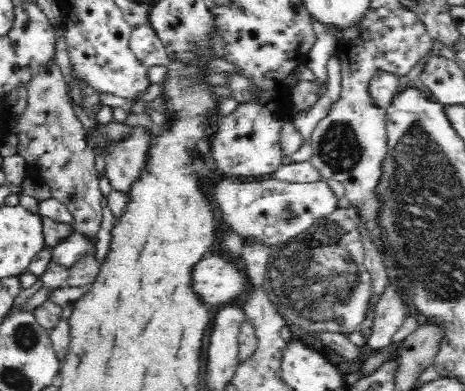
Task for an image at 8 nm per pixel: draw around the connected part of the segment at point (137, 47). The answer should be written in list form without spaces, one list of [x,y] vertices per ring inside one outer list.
[[[151,23],[136,26],[133,29],[129,48],[146,68],[165,65],[165,62],[169,61],[168,53],[164,47]]]

